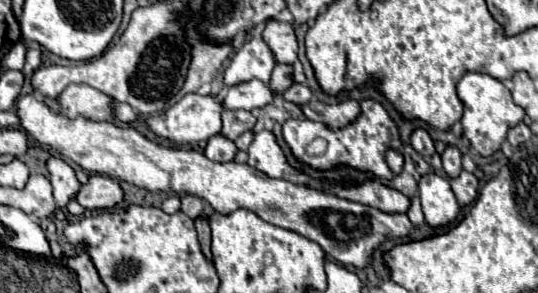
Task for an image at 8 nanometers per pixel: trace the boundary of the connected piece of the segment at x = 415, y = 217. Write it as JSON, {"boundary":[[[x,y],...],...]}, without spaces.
{"boundary":[[[418,195],[410,198],[411,208],[407,212],[407,216],[414,226],[418,227],[424,224],[424,216]]]}

